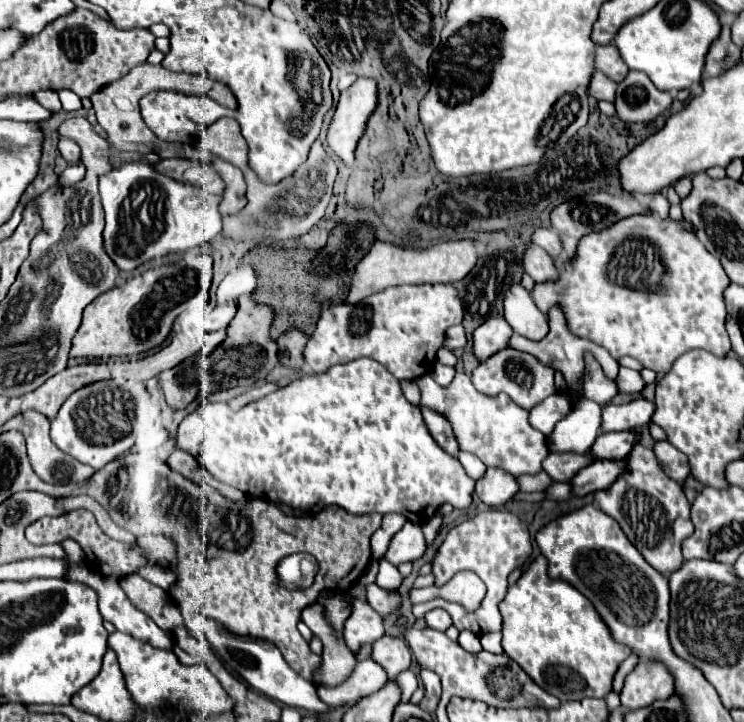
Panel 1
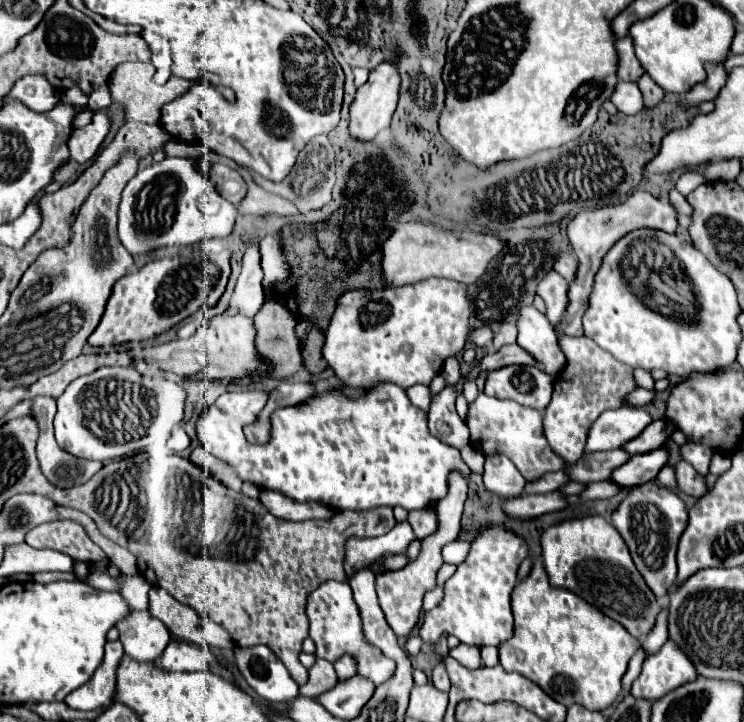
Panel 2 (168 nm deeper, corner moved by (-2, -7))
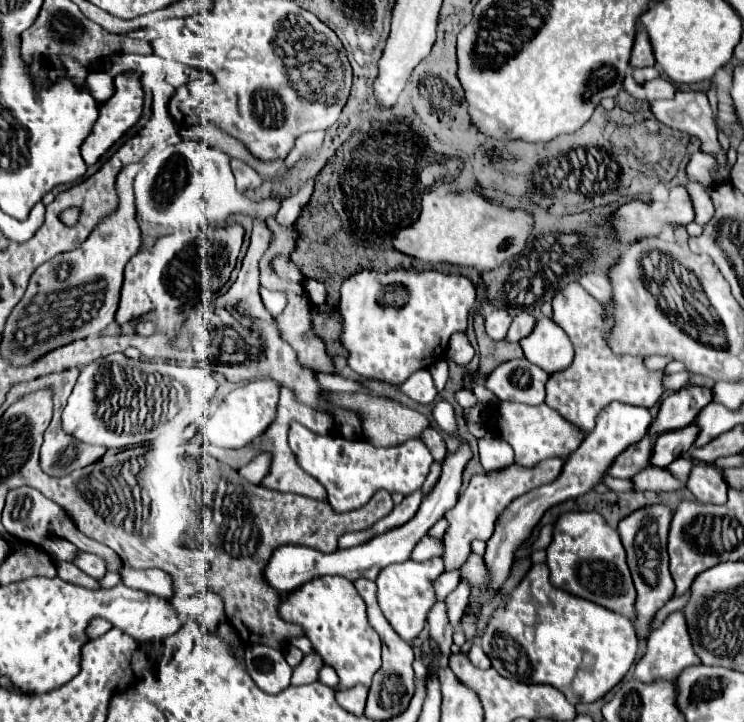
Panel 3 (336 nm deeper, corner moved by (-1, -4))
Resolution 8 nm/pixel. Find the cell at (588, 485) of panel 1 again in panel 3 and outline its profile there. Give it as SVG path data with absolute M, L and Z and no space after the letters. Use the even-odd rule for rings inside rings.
M695 423L687 425L685 429L675 429L675 431L667 431L667 433L659 435L655 449L653 449L651 463L655 467L671 465L677 457L681 457L689 451L689 447L695 443L697 435L699 435L699 429L695 429Z

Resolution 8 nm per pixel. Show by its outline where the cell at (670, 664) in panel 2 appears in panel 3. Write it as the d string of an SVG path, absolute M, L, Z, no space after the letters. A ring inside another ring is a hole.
M675 611L671 615L667 615L667 619L651 633L649 637L649 645L647 645L647 653L639 659L637 667L635 667L635 675L637 679L649 683L655 679L675 679L685 667L691 665L699 665L699 657L693 651L691 645L691 637L687 633L687 621L683 621L683 611Z

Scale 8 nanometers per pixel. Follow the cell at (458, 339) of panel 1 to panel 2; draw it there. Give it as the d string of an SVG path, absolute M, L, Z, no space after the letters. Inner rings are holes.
M476 328L476 330L472 330L470 334L468 334L468 338L474 342L474 346L478 346L478 348L484 348L484 346L488 346L490 342L492 342L492 336L494 336L494 332L490 330L490 328Z

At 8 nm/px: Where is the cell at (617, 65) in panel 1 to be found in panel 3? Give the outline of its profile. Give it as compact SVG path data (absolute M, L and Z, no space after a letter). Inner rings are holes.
M637 25L637 37L635 37L635 45L633 45L633 53L631 53L631 65L633 67L649 67L655 63L655 57L651 53L651 41L647 41L647 31L643 29L643 25Z

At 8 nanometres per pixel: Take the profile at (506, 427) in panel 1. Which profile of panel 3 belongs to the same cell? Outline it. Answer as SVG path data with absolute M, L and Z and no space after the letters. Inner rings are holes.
M501 403L501 417L497 421L497 433L513 447L515 461L523 467L533 467L535 463L549 459L549 457L561 457L567 459L585 439L585 433L571 425L567 419L563 419L555 409L541 405L523 405L523 403Z

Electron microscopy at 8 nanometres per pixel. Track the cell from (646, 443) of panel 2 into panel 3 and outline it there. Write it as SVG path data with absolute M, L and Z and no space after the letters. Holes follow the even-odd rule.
M697 385L683 387L681 391L669 395L661 403L657 421L653 421L649 433L655 431L663 433L691 425L699 415L699 409L703 409L703 405L709 405L711 401L713 401L713 391L709 387L697 387Z

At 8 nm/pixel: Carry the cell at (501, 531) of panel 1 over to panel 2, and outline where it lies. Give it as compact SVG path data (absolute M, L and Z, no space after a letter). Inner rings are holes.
M504 524L482 526L480 534L470 544L466 560L458 564L454 576L444 584L442 602L424 612L424 622L420 626L422 640L434 644L446 632L454 634L464 644L482 648L498 646L512 638L514 618L510 612L510 594L516 584L516 570L528 556L526 540Z

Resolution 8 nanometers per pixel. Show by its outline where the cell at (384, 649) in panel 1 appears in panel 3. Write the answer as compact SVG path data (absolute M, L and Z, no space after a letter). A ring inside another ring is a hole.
M341 575L313 577L301 587L293 589L279 603L281 619L299 625L305 637L311 641L313 651L321 655L323 663L333 667L339 675L337 689L349 689L353 685L371 685L371 677L381 665L381 639L367 621L367 607L353 583Z

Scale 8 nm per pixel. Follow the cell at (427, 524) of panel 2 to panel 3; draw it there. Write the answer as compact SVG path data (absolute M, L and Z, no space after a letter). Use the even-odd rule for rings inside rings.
M547 459L547 461L541 461L539 465L535 465L535 469L523 469L521 465L513 463L503 471L473 475L469 481L469 487L459 497L457 505L445 513L445 517L449 519L449 529L445 533L445 557L443 557L445 571L461 569L463 561L467 561L467 557L471 555L471 541L473 539L487 541L495 529L497 517L503 513L503 509L513 499L521 497L523 493L527 493L535 487L541 487L541 485L555 481L559 477L561 469L563 469L563 461Z

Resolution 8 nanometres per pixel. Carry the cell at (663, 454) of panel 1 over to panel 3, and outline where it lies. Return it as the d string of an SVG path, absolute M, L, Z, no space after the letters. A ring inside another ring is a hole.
M697 463L689 475L687 489L697 497L701 503L717 503L723 505L727 501L727 483L713 465Z

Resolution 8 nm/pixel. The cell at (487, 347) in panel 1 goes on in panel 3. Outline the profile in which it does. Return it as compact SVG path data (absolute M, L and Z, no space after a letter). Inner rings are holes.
M527 311L519 313L513 323L511 323L511 329L507 333L507 341L521 341L523 337L527 337L531 333L531 329L535 329L535 317L529 315Z

